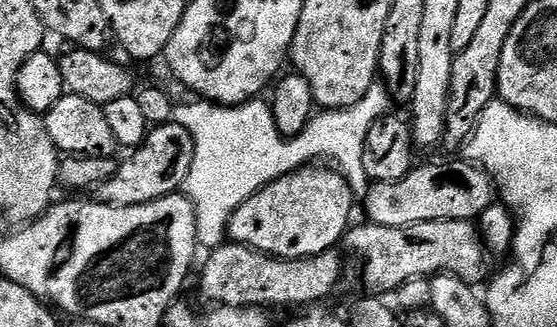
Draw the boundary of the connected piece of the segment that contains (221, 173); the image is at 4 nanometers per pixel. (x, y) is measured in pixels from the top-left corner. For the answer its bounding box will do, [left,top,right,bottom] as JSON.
[172,83,392,251]

